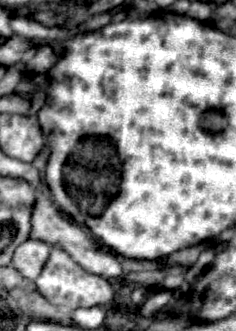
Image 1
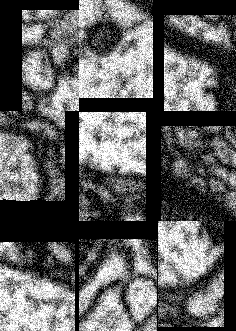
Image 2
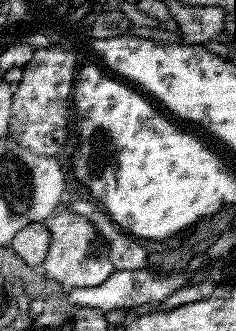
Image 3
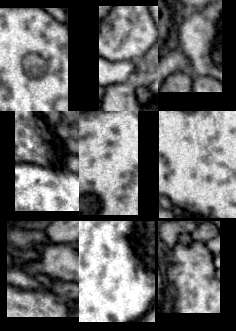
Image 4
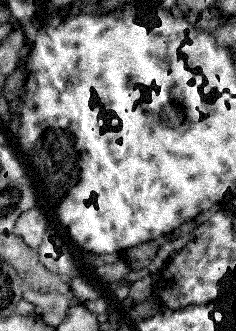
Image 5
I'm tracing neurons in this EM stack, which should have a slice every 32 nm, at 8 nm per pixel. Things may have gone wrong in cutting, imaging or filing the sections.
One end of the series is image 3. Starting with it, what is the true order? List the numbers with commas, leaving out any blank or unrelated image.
3, 4, 2, 5, 1

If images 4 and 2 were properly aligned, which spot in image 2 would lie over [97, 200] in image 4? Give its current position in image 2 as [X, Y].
[112, 31]

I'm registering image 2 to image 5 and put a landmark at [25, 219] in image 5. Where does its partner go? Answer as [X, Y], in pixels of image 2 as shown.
[150, 291]

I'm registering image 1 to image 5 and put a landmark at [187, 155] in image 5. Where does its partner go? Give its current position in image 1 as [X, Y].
[227, 162]

